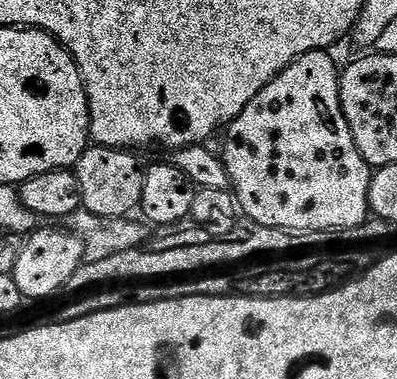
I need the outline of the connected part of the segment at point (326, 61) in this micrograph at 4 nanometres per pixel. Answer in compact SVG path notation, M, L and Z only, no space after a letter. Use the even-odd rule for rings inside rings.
M318 49L312 53L301 55L285 71L281 71L261 92L237 115L237 119L226 126L225 140L223 142L222 159L225 171L231 180L230 190L235 194L235 204L239 206L239 212L248 222L275 229L296 229L306 233L329 231L330 229L356 228L368 220L371 204L369 203L369 187L371 186L372 168L361 159L361 151L357 151L357 143L353 143L353 135L349 131L349 123L345 123L345 115L341 111L341 99L339 98L340 66L335 66L330 52Z

